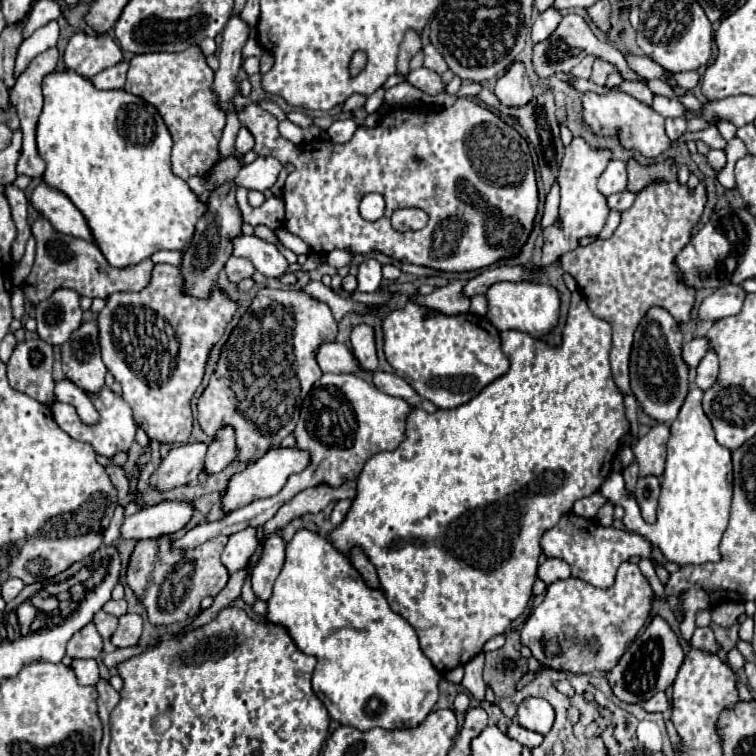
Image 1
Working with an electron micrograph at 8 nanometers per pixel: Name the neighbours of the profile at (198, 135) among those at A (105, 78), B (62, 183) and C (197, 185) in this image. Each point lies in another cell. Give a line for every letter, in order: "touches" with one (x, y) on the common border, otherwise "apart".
A: touches (126, 73)
B: touches (166, 127)
C: touches (195, 175)

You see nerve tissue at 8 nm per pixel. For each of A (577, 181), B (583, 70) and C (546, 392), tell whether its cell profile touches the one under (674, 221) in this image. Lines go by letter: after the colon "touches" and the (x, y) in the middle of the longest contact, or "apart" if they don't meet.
A: touches (567, 251)
B: apart
C: touches (611, 339)

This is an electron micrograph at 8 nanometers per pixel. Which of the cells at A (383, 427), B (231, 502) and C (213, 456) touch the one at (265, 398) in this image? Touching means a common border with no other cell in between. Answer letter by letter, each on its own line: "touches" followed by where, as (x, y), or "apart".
A: touches (303, 401)
B: touches (263, 455)
C: touches (234, 438)

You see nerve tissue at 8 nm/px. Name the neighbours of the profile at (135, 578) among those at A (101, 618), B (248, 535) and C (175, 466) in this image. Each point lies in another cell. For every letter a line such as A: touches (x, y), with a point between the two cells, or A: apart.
A: apart
B: touches (220, 558)
C: apart

